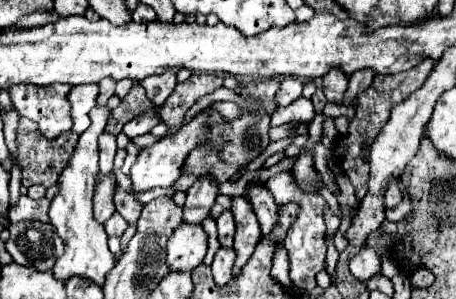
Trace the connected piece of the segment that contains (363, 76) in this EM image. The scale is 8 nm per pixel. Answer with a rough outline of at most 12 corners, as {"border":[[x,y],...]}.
{"border":[[374,70],[350,74],[344,106],[372,84]]}

